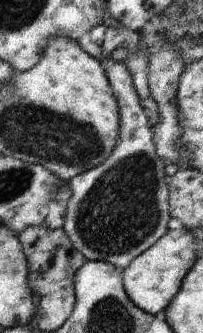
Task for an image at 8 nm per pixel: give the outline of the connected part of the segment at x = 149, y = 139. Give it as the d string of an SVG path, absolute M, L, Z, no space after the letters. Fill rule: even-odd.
M105 28L100 47L101 62L105 58L105 63L109 63L104 74L118 107L118 140L103 163L68 181L68 188L72 192L66 201L64 222L60 228L66 233L66 238L71 242L72 248L79 252L85 260L107 262L122 270L134 257L149 249L168 230L167 221L170 219L166 188L168 178L163 172L162 159L155 151L154 133L151 131L158 120L158 109L156 103L150 99L146 80L146 47L139 43L138 33L127 28L121 30ZM117 47L125 47L128 51L127 59L122 62L111 61L109 57L109 53Z

